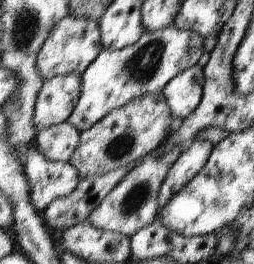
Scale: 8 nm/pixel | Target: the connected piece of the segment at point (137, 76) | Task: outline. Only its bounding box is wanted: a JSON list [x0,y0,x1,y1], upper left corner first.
[69,25,203,133]

